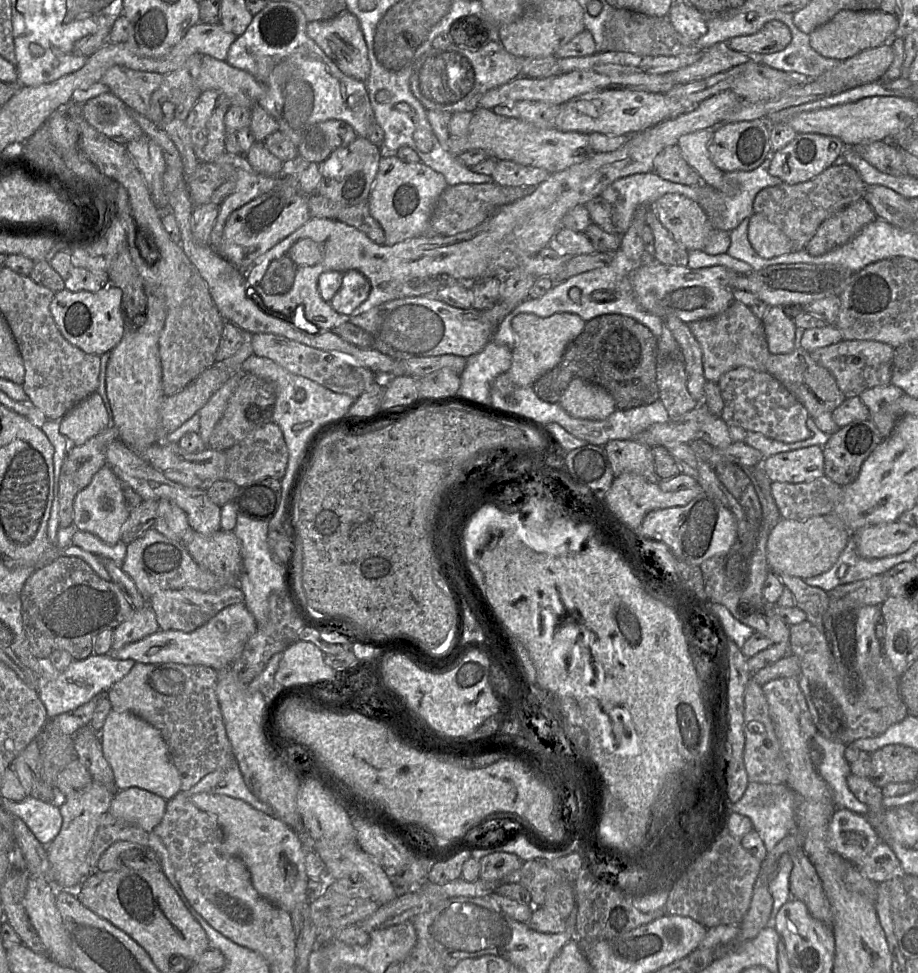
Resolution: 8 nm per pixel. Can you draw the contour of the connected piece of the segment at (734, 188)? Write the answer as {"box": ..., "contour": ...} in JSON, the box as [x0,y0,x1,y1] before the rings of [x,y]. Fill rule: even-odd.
{"box":[677,127,741,196],"contour":[[[716,127],[697,130],[681,136],[677,145],[684,159],[696,170],[704,182],[727,196],[736,196],[741,189],[738,184],[727,181],[724,172],[711,161],[708,144]]]}

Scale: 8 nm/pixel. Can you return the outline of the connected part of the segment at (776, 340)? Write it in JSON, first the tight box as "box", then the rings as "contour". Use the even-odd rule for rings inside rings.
{"box":[762,306,797,354],"contour":[[[771,306],[762,321],[771,354],[786,354],[796,348],[797,326],[795,321],[785,314],[782,306]]]}

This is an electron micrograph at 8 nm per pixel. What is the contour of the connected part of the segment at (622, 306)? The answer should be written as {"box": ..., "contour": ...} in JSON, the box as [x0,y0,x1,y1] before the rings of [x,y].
{"box":[513,249,665,338],"contour":[[[619,249],[614,252],[609,265],[574,275],[563,282],[557,282],[542,297],[536,299],[528,297],[516,306],[513,316],[529,313],[546,318],[555,313],[573,313],[587,322],[604,314],[621,314],[640,322],[658,338],[665,321],[644,310],[636,301],[630,279],[632,270],[636,268],[637,264],[628,259]]]}

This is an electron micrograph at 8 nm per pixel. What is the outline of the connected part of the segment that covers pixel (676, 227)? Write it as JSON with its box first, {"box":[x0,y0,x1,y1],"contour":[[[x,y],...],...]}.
{"box":[653,194,713,251],"contour":[[[665,194],[653,203],[659,221],[687,251],[703,250],[713,231],[709,217],[694,200],[681,194]]]}

